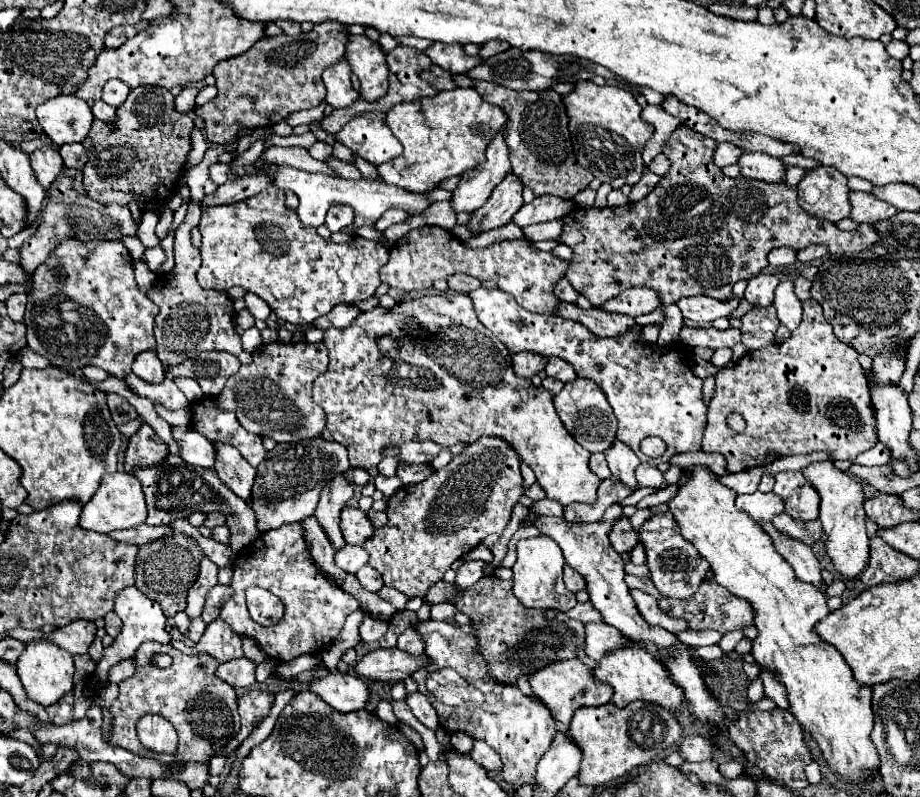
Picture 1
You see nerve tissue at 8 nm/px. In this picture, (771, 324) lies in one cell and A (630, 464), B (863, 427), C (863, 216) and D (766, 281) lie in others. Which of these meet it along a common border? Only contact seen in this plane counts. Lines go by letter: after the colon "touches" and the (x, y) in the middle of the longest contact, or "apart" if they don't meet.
A: apart
B: touches (760, 347)
C: apart
D: touches (763, 306)

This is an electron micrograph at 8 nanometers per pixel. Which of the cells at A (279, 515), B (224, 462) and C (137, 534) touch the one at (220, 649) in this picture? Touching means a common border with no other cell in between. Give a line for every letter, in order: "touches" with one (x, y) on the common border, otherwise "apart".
A: apart
B: apart
C: apart

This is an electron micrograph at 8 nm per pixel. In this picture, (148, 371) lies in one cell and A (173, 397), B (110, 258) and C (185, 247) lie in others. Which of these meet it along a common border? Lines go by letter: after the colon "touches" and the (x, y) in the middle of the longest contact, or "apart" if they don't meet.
A: touches (147, 381)
B: touches (136, 355)
C: touches (159, 359)

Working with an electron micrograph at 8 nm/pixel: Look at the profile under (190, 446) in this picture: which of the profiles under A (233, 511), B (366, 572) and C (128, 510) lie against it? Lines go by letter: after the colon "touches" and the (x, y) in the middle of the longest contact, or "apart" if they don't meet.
A: touches (194, 465)
B: apart
C: apart

